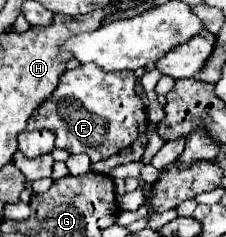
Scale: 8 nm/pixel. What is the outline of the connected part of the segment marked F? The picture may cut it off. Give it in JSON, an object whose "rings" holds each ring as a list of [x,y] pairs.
{"rings":[[[84,64],[78,66],[74,70],[68,70],[62,74],[58,88],[54,90],[52,98],[48,98],[28,120],[28,130],[38,130],[38,128],[46,128],[52,130],[58,136],[58,148],[64,148],[68,154],[88,154],[92,158],[92,162],[100,162],[106,160],[114,154],[118,154],[120,150],[124,150],[126,146],[130,146],[140,132],[146,130],[146,110],[142,100],[136,96],[134,92],[134,74],[130,70],[122,70],[122,72],[104,72],[98,70],[96,64]]]}

